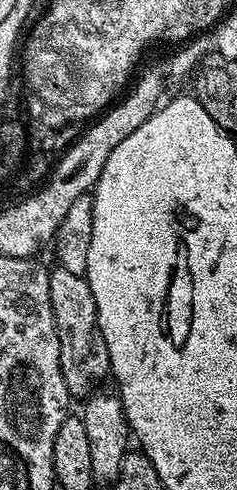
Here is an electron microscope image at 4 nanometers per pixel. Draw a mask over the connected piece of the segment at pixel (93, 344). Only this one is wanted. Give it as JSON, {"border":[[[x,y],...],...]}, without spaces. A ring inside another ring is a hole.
{"border":[[[61,266],[55,270],[49,274],[48,280],[50,305],[54,309],[54,325],[58,333],[62,377],[68,386],[69,396],[84,397],[93,390],[92,379],[100,379],[109,374],[106,341],[102,341],[102,329],[98,329],[98,309],[94,305],[94,293],[90,293],[88,280]]]}

